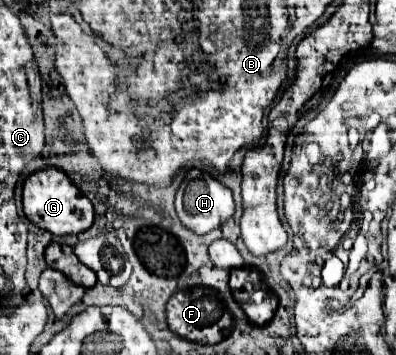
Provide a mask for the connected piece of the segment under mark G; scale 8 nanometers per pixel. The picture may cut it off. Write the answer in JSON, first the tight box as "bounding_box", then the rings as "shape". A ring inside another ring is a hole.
{"bounding_box":[23,167,93,235],"shape":[[[49,167],[35,171],[27,177],[23,185],[23,211],[29,221],[53,235],[77,235],[93,225],[93,205],[91,201],[63,175],[63,171]],[[77,211],[83,211],[77,215]]]}

